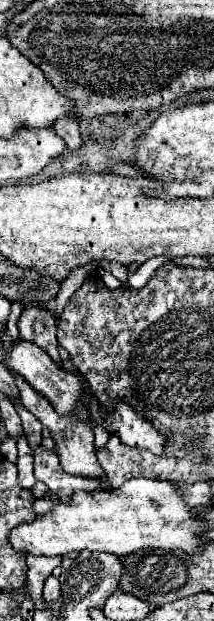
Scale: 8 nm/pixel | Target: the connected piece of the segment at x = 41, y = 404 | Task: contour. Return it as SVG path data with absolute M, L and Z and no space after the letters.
M16 375L16 383L20 389L20 401L22 405L44 425L50 429L50 435L54 439L54 449L60 457L60 465L68 475L84 475L84 477L94 477L94 479L104 479L104 471L100 469L100 463L96 459L94 453L94 431L92 427L88 427L88 423L78 421L76 417L60 417L56 415L56 411L52 411L52 405L42 397L36 395L36 391L32 391L32 387L28 387L28 383L24 383L24 379L20 379L20 375Z

